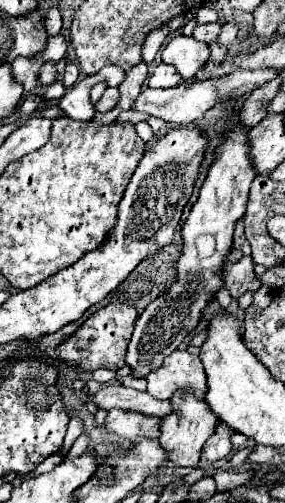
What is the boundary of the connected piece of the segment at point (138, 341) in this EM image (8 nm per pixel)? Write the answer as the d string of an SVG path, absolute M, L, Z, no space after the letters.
M227 120L223 130L223 142L215 148L215 158L207 170L207 178L199 190L199 198L193 204L189 218L181 230L185 244L183 254L177 262L177 284L169 286L167 294L161 294L155 302L151 302L145 312L135 320L135 330L127 350L127 364L131 366L133 376L145 378L145 374L163 364L163 358L167 354L179 348L187 332L197 326L207 300L223 284L223 278L219 274L223 270L225 256L231 250L233 226L245 214L249 186L257 174L251 162L253 156L247 126L243 126L239 120Z

